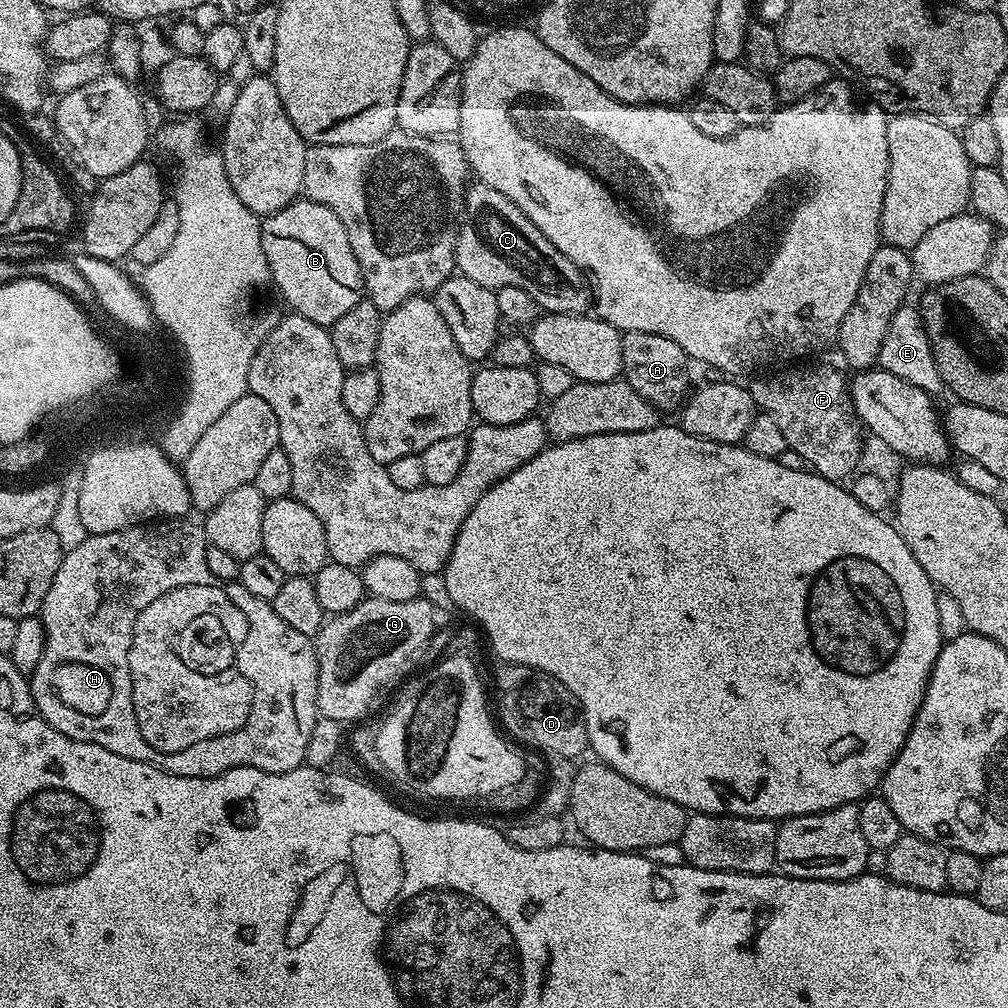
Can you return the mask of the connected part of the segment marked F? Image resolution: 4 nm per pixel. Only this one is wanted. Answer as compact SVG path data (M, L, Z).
M802 364L794 366L792 370L786 370L766 378L760 378L749 383L748 389L754 398L757 407L768 412L775 418L775 422L782 429L782 436L788 444L788 448L797 452L817 475L826 477L833 482L845 481L854 473L854 469L862 452L862 426L853 410L851 389L847 380L834 368L816 364L806 366Z

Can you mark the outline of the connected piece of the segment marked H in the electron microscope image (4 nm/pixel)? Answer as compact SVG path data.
M172 518L167 522L149 522L101 536L88 534L80 545L65 551L58 566L58 574L54 574L54 582L50 582L46 602L42 602L38 613L46 630L46 646L38 666L30 673L36 709L44 721L66 738L102 746L102 750L110 750L110 754L122 754L122 758L147 764L156 764L158 761L159 767L175 776L203 778L235 768L257 768L263 772L285 772L299 768L304 764L306 746L310 743L310 734L320 716L316 646L306 634L298 634L298 630L286 626L286 622L274 614L269 601L254 598L254 594L250 594L250 590L246 590L246 586L239 582L225 583L223 589L248 623L247 637L239 641L240 649L234 660L236 669L252 684L252 709L248 721L230 734L206 738L202 742L194 742L194 746L186 746L186 750L164 755L151 748L138 730L128 661L138 614L142 614L142 610L146 610L154 598L162 598L162 594L170 590L213 583L206 566L208 537L199 523L188 522L184 518Z

